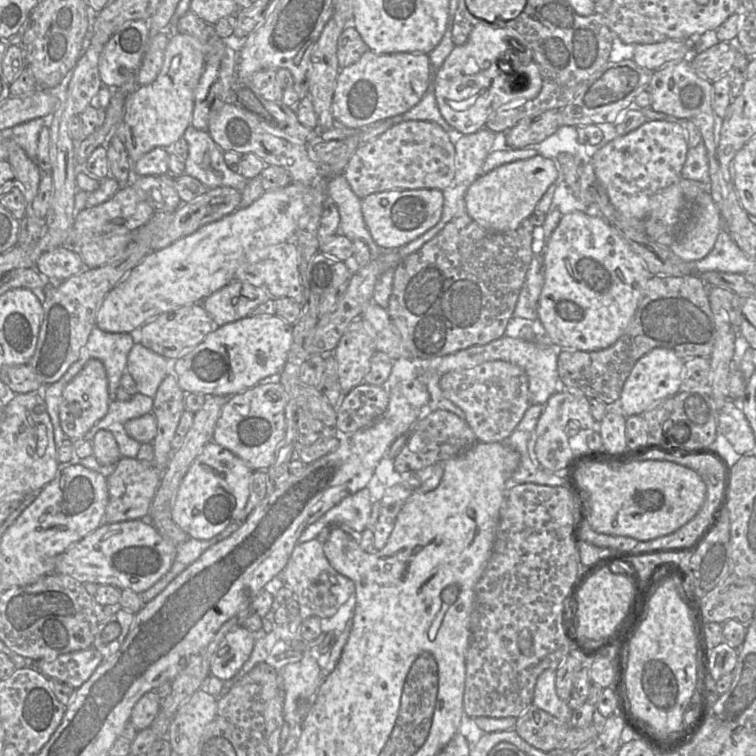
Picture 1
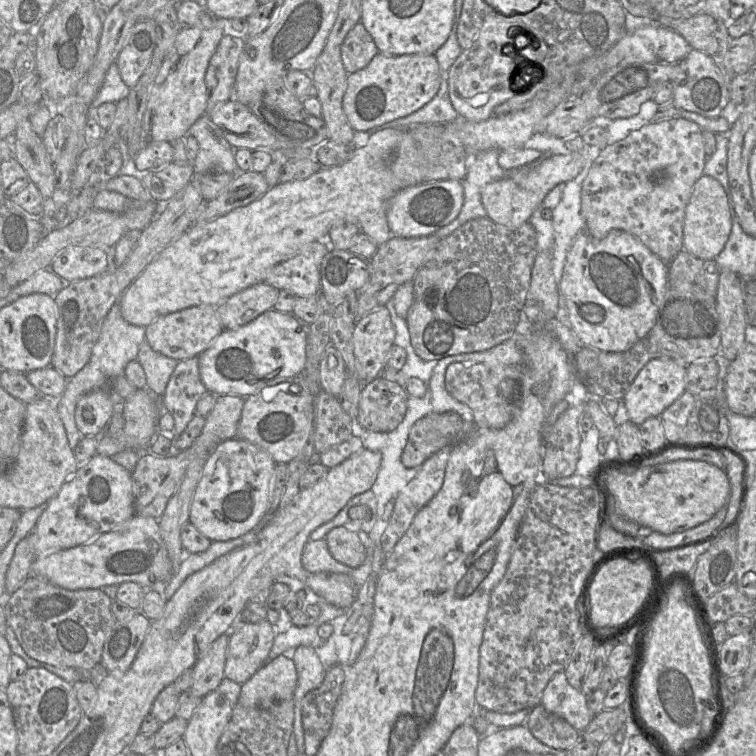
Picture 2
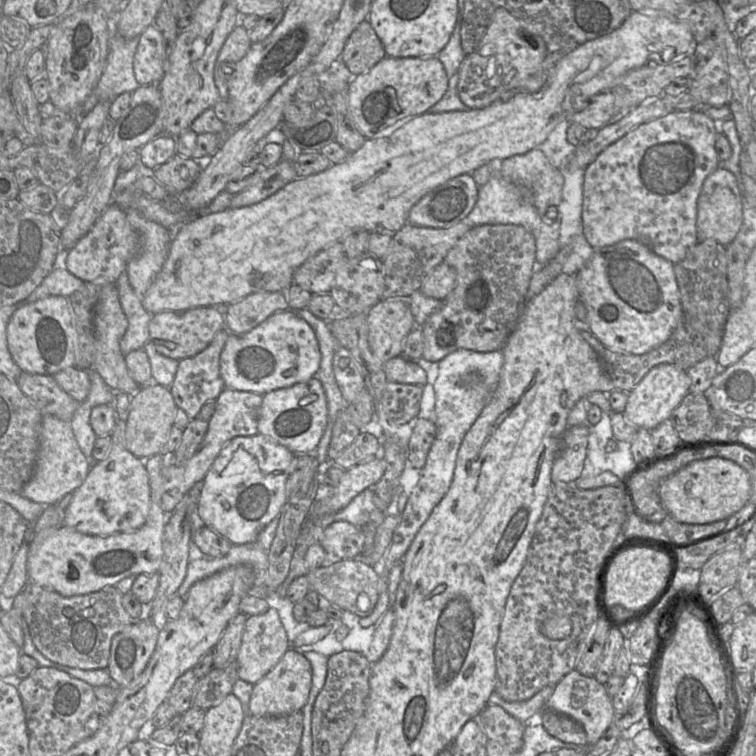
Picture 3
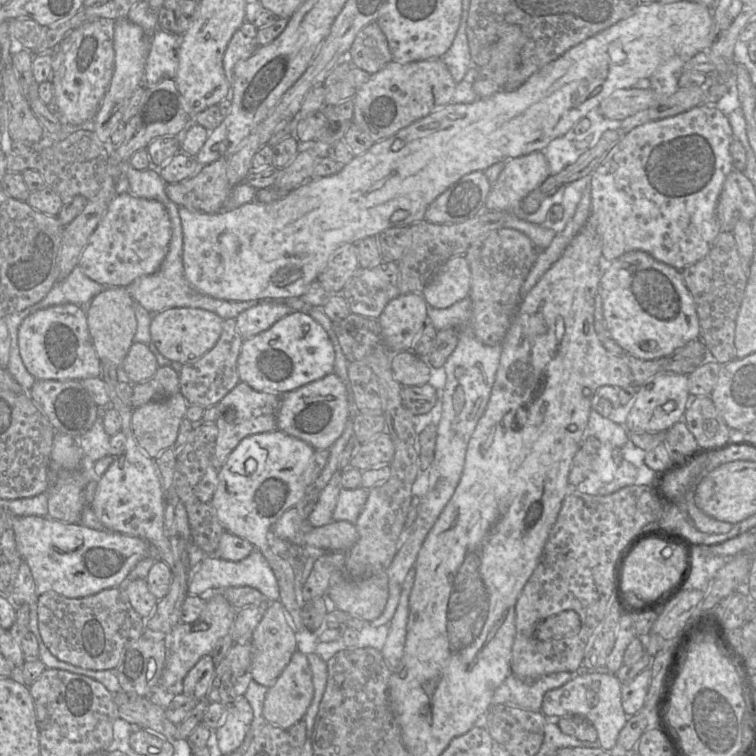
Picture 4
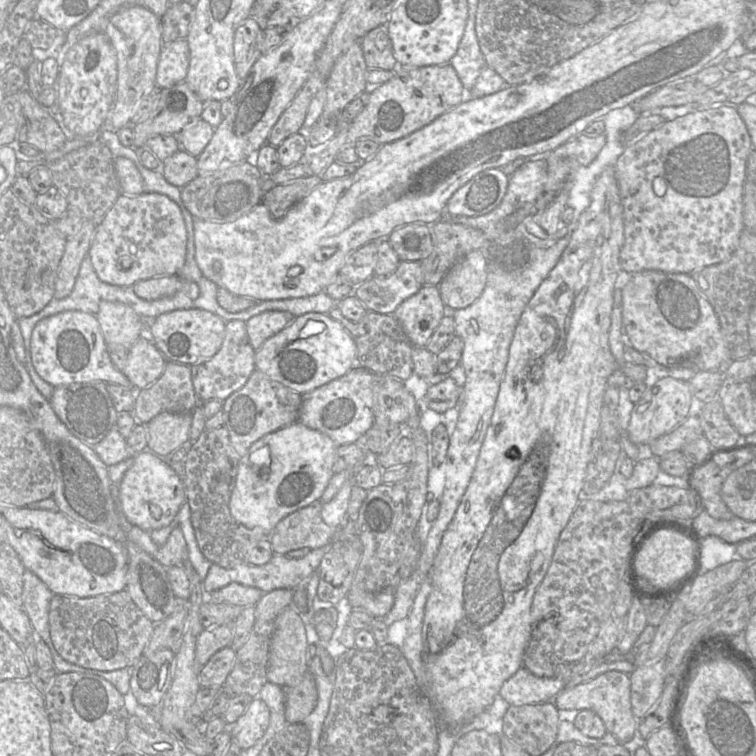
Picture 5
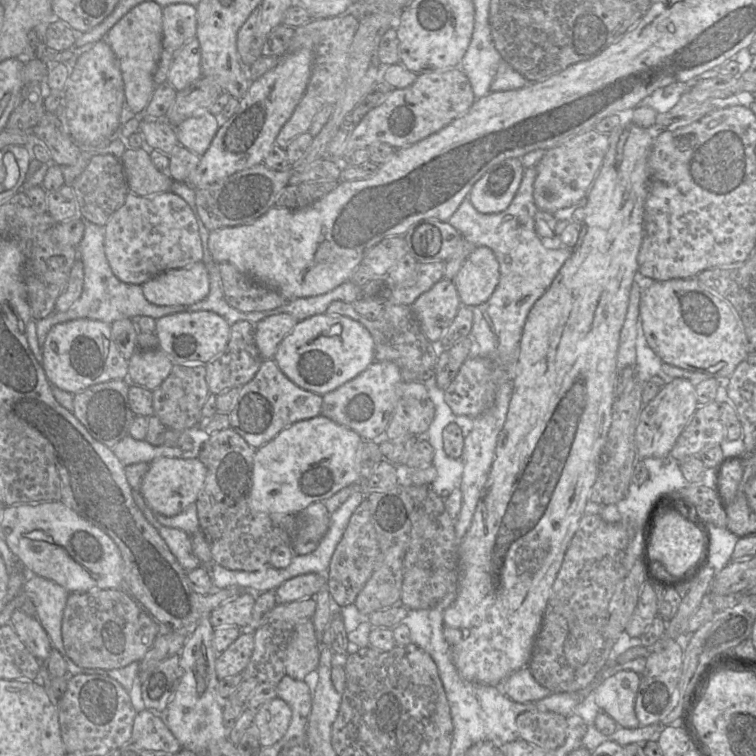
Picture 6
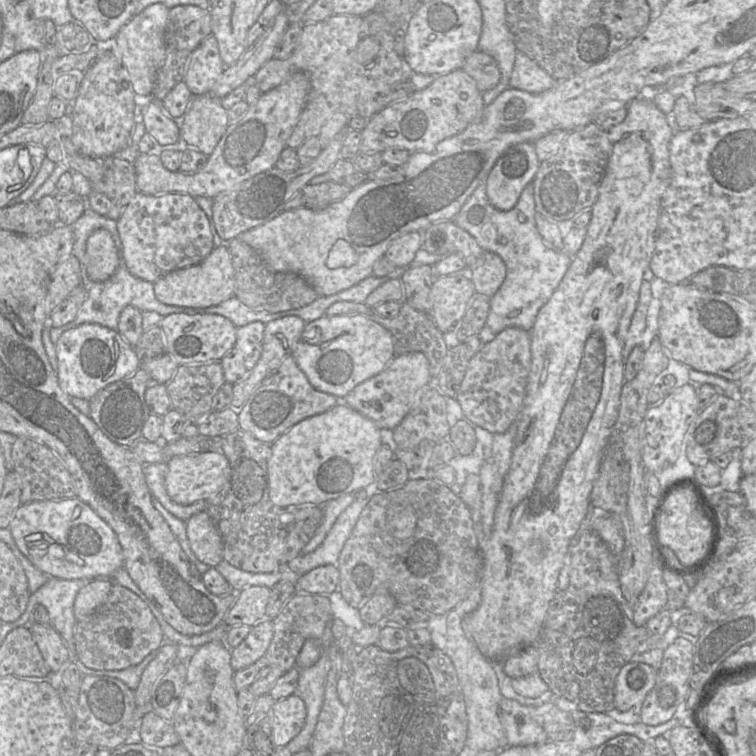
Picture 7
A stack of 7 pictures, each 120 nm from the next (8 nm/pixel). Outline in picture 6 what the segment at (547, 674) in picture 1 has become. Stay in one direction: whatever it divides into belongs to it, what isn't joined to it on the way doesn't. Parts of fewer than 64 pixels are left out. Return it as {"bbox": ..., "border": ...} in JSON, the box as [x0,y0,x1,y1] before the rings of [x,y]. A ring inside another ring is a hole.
{"bbox":[592,671,641,728],"border":[[[619,671],[592,690],[594,702],[619,726],[637,728],[640,723],[635,713],[635,699],[640,681],[641,675],[634,671]]]}

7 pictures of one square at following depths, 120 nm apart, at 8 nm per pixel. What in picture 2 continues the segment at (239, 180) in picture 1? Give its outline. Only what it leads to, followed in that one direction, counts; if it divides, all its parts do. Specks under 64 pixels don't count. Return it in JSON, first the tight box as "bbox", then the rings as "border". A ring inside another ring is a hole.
{"bbox":[186,114,240,176],"border":[[[208,114],[199,117],[186,135],[193,136],[199,144],[199,151],[192,162],[195,174],[229,173],[237,176],[240,173],[234,158],[235,149]]]}

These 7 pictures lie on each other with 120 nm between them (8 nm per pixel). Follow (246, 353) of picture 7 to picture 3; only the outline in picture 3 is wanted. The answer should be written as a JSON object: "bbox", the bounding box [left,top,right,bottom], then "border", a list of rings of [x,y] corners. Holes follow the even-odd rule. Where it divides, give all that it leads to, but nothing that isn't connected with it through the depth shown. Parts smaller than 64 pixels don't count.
{"bbox":[169,329,230,419],"border":[[[226,329],[220,330],[211,343],[193,357],[179,360],[177,371],[169,390],[174,402],[191,419],[198,417],[201,407],[208,400],[215,400],[226,388],[220,372],[220,356],[230,333]]]}

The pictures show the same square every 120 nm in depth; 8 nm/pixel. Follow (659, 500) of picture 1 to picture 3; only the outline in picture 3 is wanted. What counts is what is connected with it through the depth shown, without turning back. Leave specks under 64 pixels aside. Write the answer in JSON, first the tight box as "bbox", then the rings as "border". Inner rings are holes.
{"bbox":[660,458,751,524],"border":[[[724,458],[695,460],[662,481],[660,501],[668,515],[685,524],[708,524],[727,520],[749,500],[751,484],[748,473],[737,463]]]}

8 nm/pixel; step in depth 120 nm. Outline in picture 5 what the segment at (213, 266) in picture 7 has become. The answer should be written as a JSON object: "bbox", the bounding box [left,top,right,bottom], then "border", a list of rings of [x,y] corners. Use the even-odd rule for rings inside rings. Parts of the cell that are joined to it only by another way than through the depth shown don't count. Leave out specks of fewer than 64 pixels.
{"bbox":[132,275,200,300],"border":[[[178,275],[159,276],[141,280],[132,286],[135,294],[144,300],[157,300],[182,291],[191,299],[196,299],[200,290],[195,282],[184,280]]]}

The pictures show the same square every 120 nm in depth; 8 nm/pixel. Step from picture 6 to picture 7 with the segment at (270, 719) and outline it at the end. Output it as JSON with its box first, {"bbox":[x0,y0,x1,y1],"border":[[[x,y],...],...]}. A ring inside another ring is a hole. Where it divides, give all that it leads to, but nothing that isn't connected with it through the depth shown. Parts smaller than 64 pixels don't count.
{"bbox":[269,695,307,746],"border":[[[291,695],[274,703],[269,713],[273,741],[277,746],[287,745],[305,725],[307,710],[304,701]]]}

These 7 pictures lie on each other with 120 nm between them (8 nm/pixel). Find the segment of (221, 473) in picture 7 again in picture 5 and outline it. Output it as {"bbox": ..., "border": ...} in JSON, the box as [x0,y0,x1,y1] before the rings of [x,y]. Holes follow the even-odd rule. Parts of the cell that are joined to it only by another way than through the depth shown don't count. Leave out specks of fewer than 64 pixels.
{"bbox":[118,450,186,532],"border":[[[142,450],[133,456],[133,464],[118,486],[118,502],[130,524],[151,532],[173,521],[186,502],[185,488],[181,477],[162,457],[149,450]]]}

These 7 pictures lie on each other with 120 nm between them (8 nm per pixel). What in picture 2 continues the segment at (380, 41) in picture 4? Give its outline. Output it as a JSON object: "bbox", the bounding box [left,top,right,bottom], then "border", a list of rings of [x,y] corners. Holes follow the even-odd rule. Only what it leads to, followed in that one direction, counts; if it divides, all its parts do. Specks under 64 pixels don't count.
{"bbox":[341,21,378,74],"border":[[[361,21],[347,33],[341,45],[341,59],[348,74],[366,67],[378,53],[372,36]]]}

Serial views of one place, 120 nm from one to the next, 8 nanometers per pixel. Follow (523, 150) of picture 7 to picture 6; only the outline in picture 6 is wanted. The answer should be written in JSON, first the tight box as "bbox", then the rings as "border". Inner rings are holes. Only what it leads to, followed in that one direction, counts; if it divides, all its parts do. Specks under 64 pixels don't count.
{"bbox":[468,158,525,213],"border":[[[509,158],[491,167],[471,188],[468,199],[480,213],[507,209],[521,183],[525,168],[519,158]]]}

